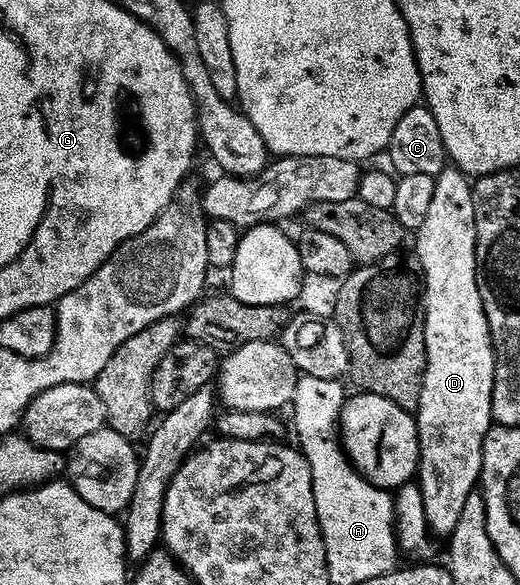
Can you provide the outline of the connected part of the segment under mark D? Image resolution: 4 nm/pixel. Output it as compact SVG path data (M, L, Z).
M446 167L442 173L436 177L435 199L431 199L431 211L427 214L427 223L416 234L417 237L417 257L421 260L419 264L420 272L423 274L423 308L425 311L425 346L427 347L427 363L425 364L425 382L421 392L421 402L415 410L415 420L417 423L417 438L421 448L421 461L417 465L417 477L423 503L425 504L425 514L430 530L438 538L448 539L453 536L455 527L459 523L459 515L463 515L463 506L472 493L478 492L481 480L481 471L484 467L483 453L484 441L488 437L490 429L495 425L493 419L493 388L495 387L495 367L497 360L493 354L493 340L489 324L483 311L483 303L479 299L479 287L477 286L477 260L475 251L477 250L477 232L475 231L475 203L473 202L473 185L470 178L466 177L460 169L456 167Z

